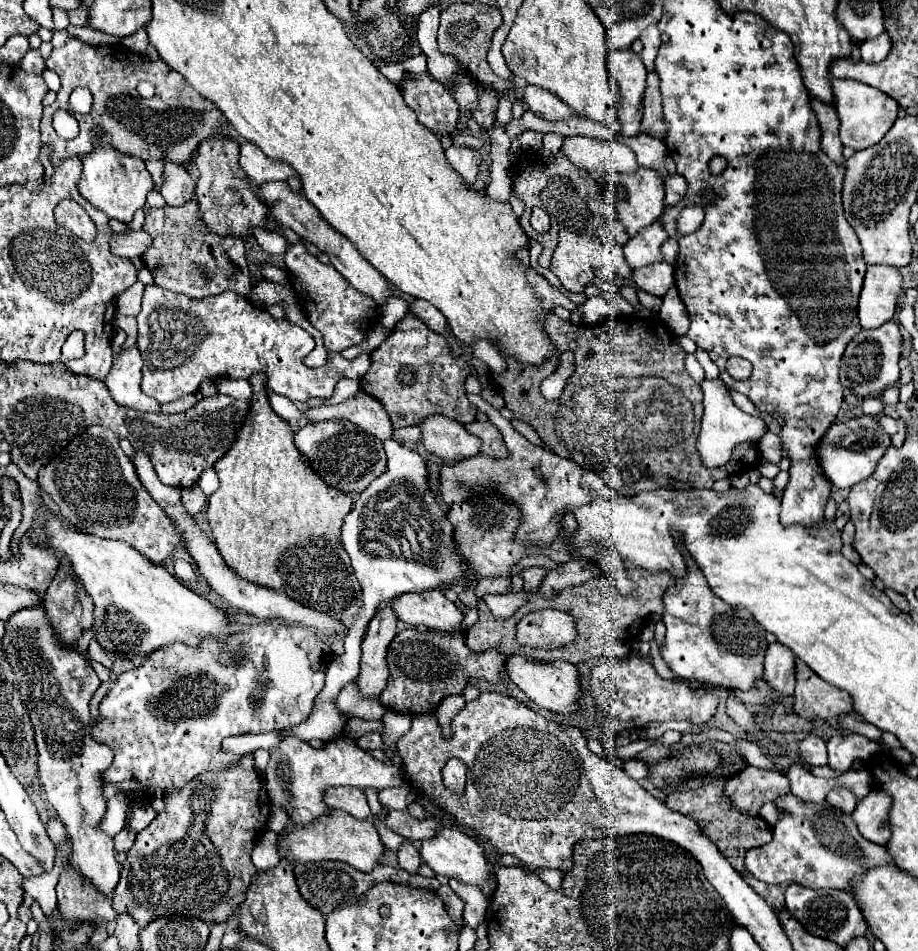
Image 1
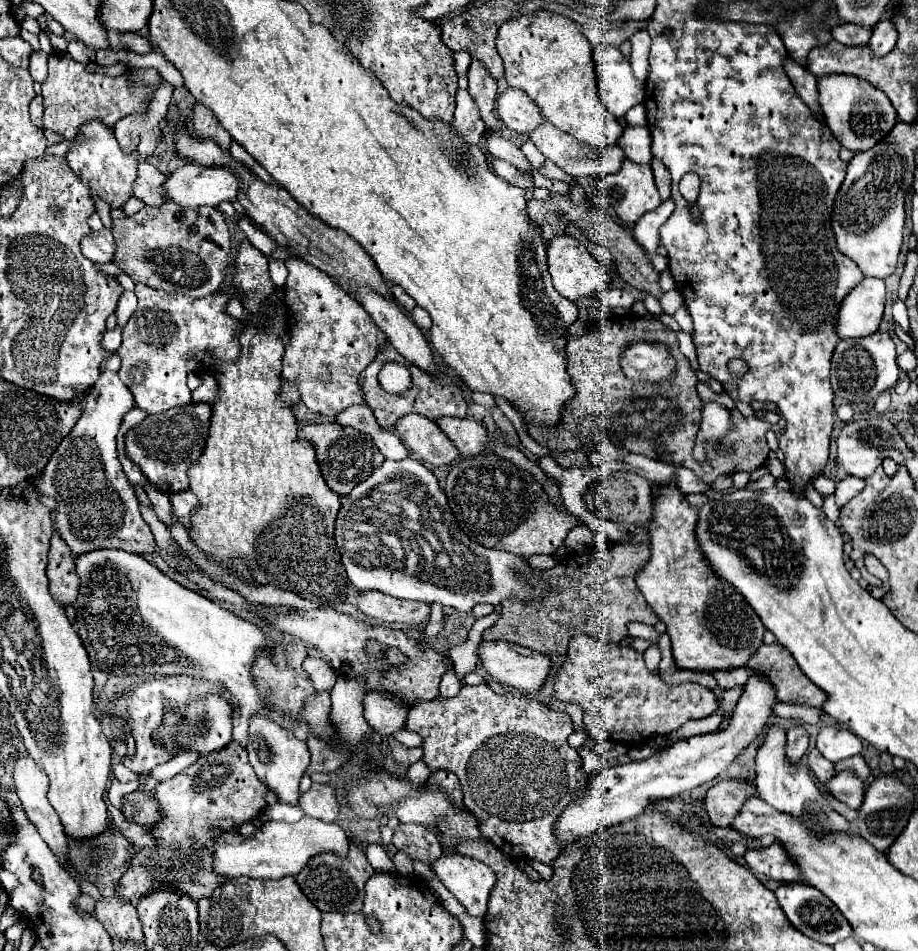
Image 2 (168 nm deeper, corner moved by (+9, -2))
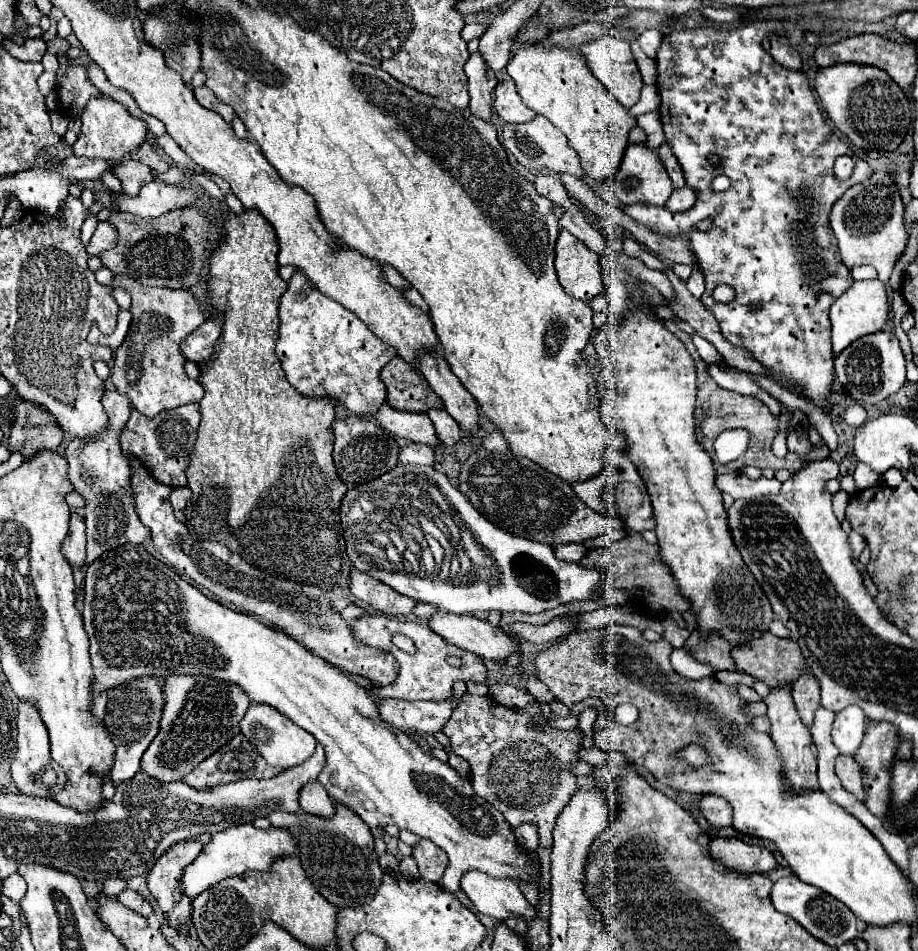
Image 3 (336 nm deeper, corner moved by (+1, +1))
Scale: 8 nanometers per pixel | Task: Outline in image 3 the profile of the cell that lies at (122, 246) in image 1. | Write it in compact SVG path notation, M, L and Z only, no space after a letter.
M100 221L86 251L88 251L88 255L102 253L106 249L112 249L114 241L118 241L118 231L114 229L114 225L110 225L110 221Z

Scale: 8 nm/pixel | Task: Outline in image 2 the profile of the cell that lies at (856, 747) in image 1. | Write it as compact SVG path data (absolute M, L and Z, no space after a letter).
M822 726L816 748L826 756L830 762L840 762L850 756L856 756L862 752L862 742L856 734L852 734L848 728L842 726Z

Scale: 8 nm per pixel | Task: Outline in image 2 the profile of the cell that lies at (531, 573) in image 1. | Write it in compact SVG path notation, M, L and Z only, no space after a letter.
M532 556L530 564L534 564L534 568L538 568L538 570L548 570L548 568L554 568L558 564L558 560L554 556Z

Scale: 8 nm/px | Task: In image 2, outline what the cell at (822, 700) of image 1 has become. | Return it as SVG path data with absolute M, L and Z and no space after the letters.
M762 644L754 654L752 658L748 660L746 668L750 668L752 672L758 672L762 674L770 684L774 684L774 692L776 692L776 698L780 702L786 702L786 704L802 704L802 706L814 706L814 708L822 708L822 704L826 702L826 694L816 686L812 684L806 674L798 668L794 656L782 646L782 644Z

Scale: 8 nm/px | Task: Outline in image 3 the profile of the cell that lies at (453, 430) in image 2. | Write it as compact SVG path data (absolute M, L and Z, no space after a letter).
M430 409L426 415L432 419L436 435L444 445L462 443L462 429L458 421L454 421L444 409Z

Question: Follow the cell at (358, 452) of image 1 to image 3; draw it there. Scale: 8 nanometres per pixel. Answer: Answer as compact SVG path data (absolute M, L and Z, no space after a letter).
M340 419L332 423L334 431L334 465L342 483L352 489L354 485L368 483L380 477L384 471L390 471L398 465L398 443L392 435L388 435L374 419Z

